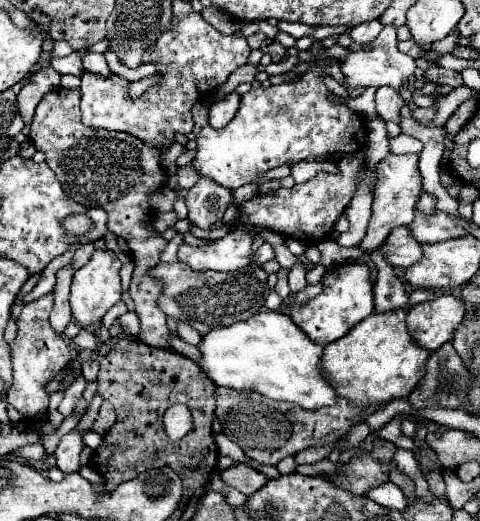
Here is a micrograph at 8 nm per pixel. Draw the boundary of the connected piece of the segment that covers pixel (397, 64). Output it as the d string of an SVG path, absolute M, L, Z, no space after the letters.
M387 25L379 37L369 43L365 49L351 53L343 63L341 63L341 73L347 79L347 85L351 87L383 87L389 85L395 91L399 91L403 85L407 85L413 77L415 77L415 59L409 55L403 55L397 49L397 35L395 35L395 27Z

